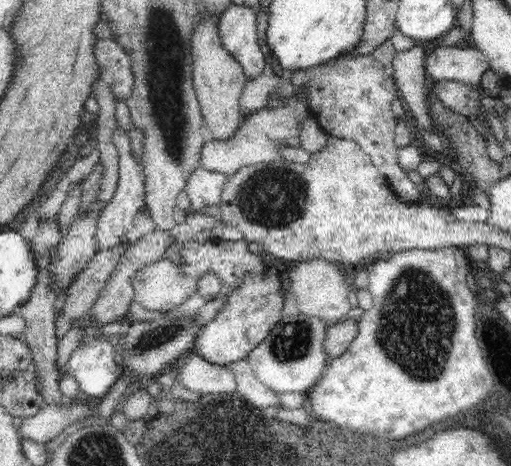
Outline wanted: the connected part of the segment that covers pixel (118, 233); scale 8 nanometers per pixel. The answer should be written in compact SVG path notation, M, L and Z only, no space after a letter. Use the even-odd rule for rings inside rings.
M118 126L113 131L113 142L119 159L119 180L117 189L111 201L104 206L102 215L98 219L98 229L96 234L96 244L100 250L108 250L119 246L119 242L124 239L124 235L133 228L133 219L139 210L145 206L145 176L143 166L132 158L130 150L130 140L124 130Z

